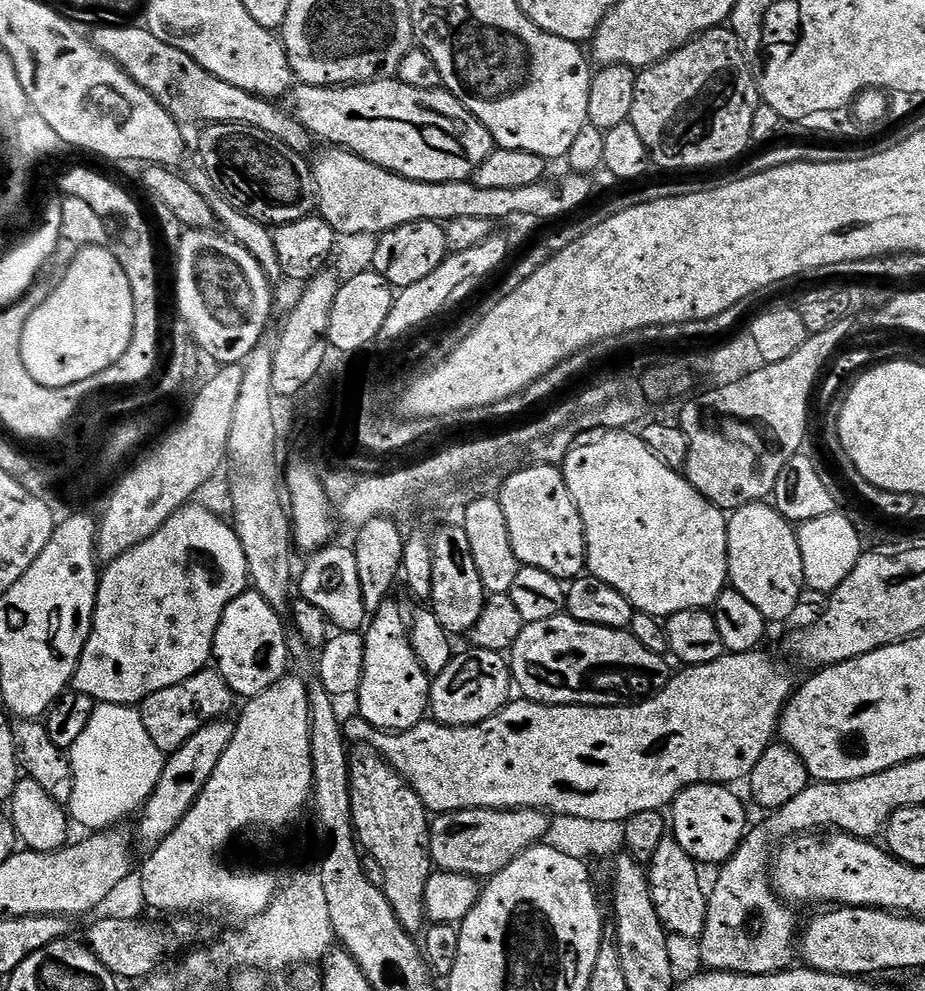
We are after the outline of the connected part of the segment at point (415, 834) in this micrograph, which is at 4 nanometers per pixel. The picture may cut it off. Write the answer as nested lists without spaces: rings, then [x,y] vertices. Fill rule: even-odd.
[[[396,776],[390,782],[350,782],[350,798],[352,825],[360,846],[367,852],[371,861],[380,869],[381,875],[384,877],[382,887],[387,895],[397,920],[403,927],[404,931],[411,936],[418,936],[424,924],[426,925],[425,906],[423,903],[427,880],[424,876],[433,874],[434,865],[431,856],[431,821],[430,813],[423,802],[417,796],[417,792],[409,786],[409,780],[403,776]]]

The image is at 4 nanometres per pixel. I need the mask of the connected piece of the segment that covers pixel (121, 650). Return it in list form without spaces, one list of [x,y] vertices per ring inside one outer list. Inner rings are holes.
[[[185,506],[179,512],[176,512],[168,521],[165,522],[164,525],[161,526],[161,529],[158,530],[156,534],[154,534],[150,538],[146,538],[143,543],[143,547],[135,547],[134,549],[130,549],[128,551],[121,551],[116,561],[113,562],[112,565],[109,566],[108,569],[103,569],[100,585],[96,588],[96,612],[92,615],[92,632],[88,636],[88,641],[86,642],[86,646],[84,647],[84,652],[80,656],[80,664],[76,667],[76,675],[74,677],[74,688],[77,688],[79,695],[81,697],[87,697],[92,702],[95,702],[97,705],[101,704],[122,704],[125,706],[140,706],[148,696],[154,695],[159,691],[166,690],[168,687],[177,687],[178,685],[186,682],[188,679],[194,678],[199,674],[204,668],[209,667],[213,663],[212,656],[212,647],[214,646],[215,640],[215,632],[218,630],[219,622],[222,621],[223,612],[226,610],[227,606],[229,606],[230,602],[234,601],[238,598],[239,595],[243,594],[250,588],[249,578],[248,578],[248,570],[247,570],[247,560],[246,554],[243,553],[242,543],[238,540],[238,534],[235,533],[233,525],[229,523],[227,519],[219,520],[218,517],[215,516],[212,512],[207,512],[204,508],[192,508],[194,506]]]

